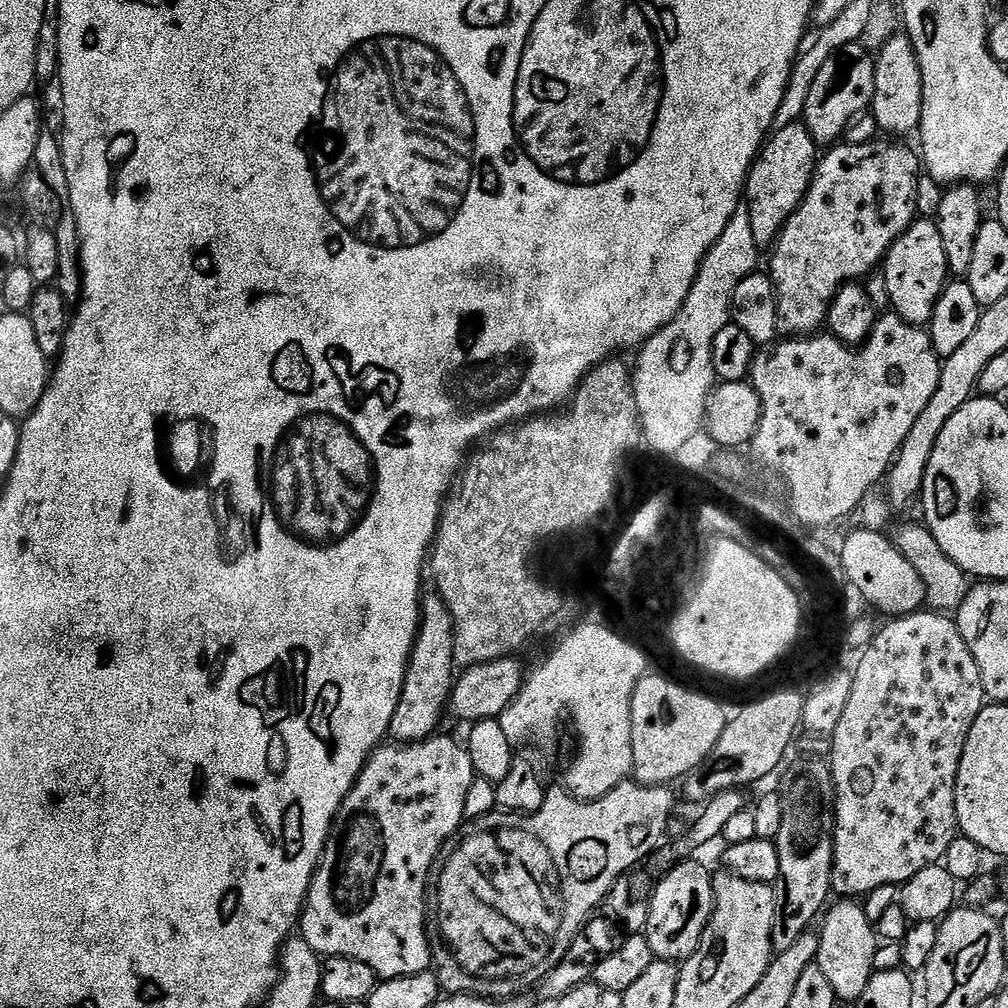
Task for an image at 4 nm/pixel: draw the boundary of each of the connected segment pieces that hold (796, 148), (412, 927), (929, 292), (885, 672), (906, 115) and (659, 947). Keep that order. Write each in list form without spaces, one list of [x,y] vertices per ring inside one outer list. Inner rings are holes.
[[[803,122],[782,126],[769,135],[765,145],[752,165],[746,189],[746,207],[750,226],[754,226],[757,245],[775,245],[780,231],[806,198],[816,176],[818,145]],[[817,151],[817,152],[816,152]]]
[[[437,734],[428,736],[424,740],[411,742],[385,742],[373,750],[360,777],[342,802],[338,814],[334,818],[332,828],[328,831],[328,841],[324,853],[320,856],[320,865],[316,867],[314,878],[308,887],[308,896],[304,899],[304,911],[298,921],[299,935],[322,958],[330,956],[345,956],[358,958],[358,962],[366,962],[370,970],[374,970],[380,980],[393,980],[410,974],[422,974],[433,967],[433,945],[428,944],[428,928],[424,925],[424,891],[429,891],[430,877],[433,875],[432,867],[436,864],[436,855],[440,847],[455,834],[460,828],[460,823],[465,823],[466,793],[470,791],[470,782],[477,778],[474,766],[470,762],[470,754],[463,743],[451,740],[448,736]]]
[[[917,218],[913,220],[912,225],[896,239],[894,246],[890,246],[882,265],[882,275],[886,278],[886,286],[892,303],[891,311],[901,316],[908,324],[917,326],[931,324],[938,298],[944,292],[944,285],[950,280],[946,250],[942,246],[942,234],[938,230],[935,219]]]
[[[921,610],[908,616],[897,616],[887,621],[884,629],[877,631],[872,643],[863,649],[864,657],[857,662],[852,672],[854,690],[850,690],[850,702],[846,702],[846,711],[842,714],[838,726],[830,733],[830,763],[832,781],[836,787],[836,833],[834,834],[834,866],[832,867],[832,890],[840,898],[864,898],[868,893],[878,890],[878,886],[894,884],[903,886],[918,870],[943,861],[950,842],[958,835],[956,823],[956,783],[958,766],[962,762],[962,750],[966,750],[966,738],[974,718],[983,710],[986,697],[982,686],[982,674],[970,646],[962,638],[955,619],[939,610]]]
[[[898,32],[881,45],[876,57],[875,96],[870,109],[876,125],[883,133],[896,134],[898,138],[904,138],[904,135],[910,133],[913,135],[919,129],[924,106],[917,52],[908,36]]]
[[[685,858],[663,873],[660,885],[652,888],[652,899],[648,901],[646,935],[653,957],[658,960],[683,962],[698,950],[702,934],[712,916],[714,890],[713,873],[696,858]]]

